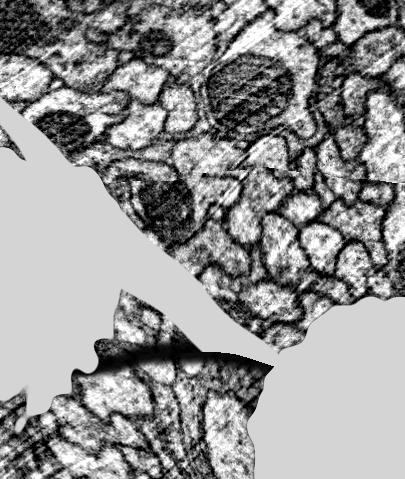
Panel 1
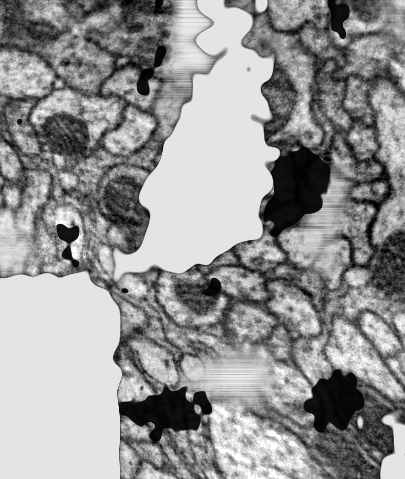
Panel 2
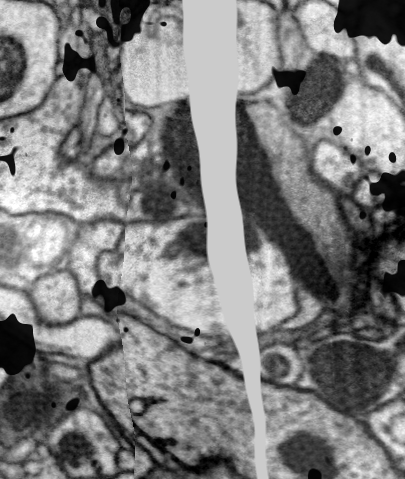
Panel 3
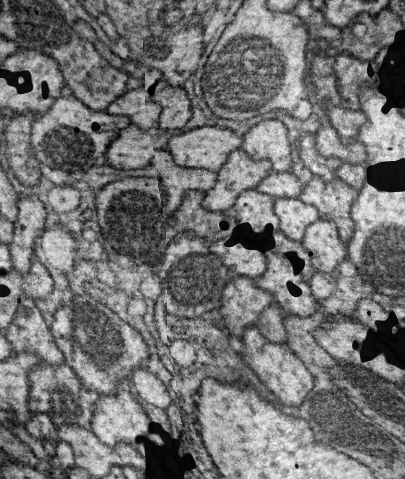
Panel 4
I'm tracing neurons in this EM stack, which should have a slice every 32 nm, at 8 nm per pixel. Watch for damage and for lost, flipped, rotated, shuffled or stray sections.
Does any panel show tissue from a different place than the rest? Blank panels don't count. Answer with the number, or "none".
3

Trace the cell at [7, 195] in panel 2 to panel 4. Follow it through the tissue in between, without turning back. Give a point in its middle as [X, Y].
[3, 229]

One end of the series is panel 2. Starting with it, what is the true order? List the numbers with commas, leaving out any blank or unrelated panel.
2, 1, 4

